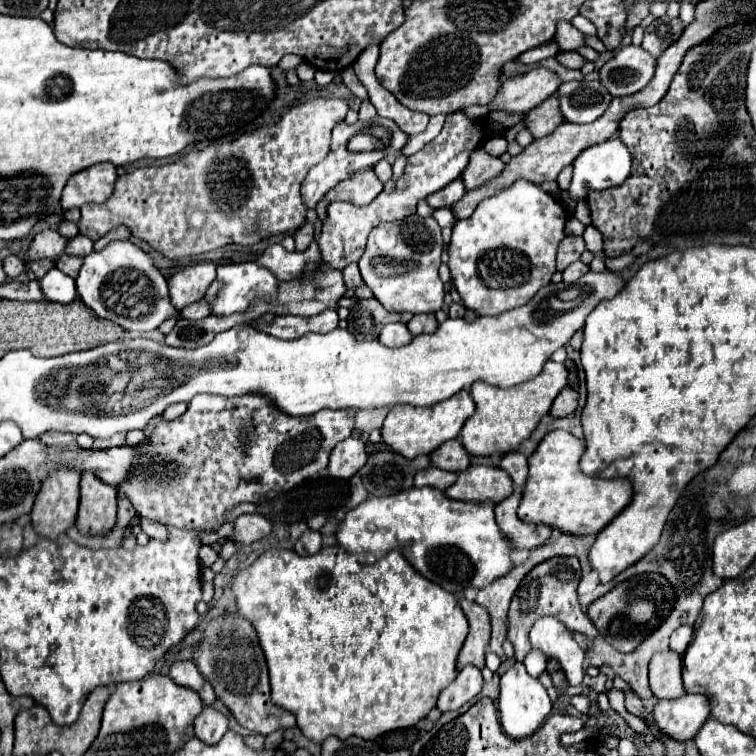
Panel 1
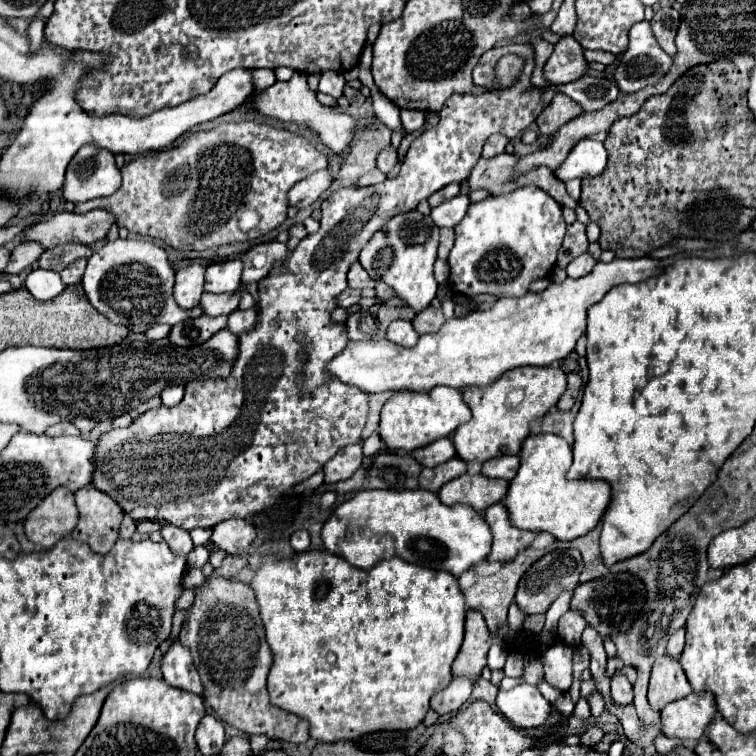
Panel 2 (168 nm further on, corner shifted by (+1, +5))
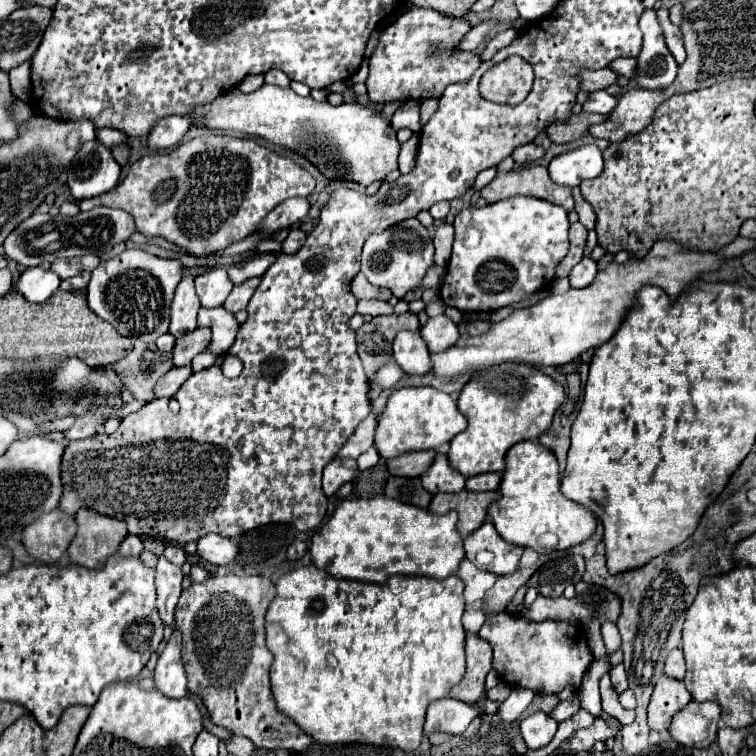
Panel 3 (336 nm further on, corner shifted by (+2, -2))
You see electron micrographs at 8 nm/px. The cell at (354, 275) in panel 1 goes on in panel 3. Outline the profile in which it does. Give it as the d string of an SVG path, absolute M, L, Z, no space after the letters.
M357 273L355 279L351 281L351 293L357 299L383 299L383 301L389 301L389 297L391 297L391 293L387 289L373 287L363 273Z

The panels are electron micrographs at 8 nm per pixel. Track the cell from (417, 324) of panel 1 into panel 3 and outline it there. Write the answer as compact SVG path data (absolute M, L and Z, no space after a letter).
M447 315L429 317L429 321L419 329L429 351L445 351L459 339L457 325Z

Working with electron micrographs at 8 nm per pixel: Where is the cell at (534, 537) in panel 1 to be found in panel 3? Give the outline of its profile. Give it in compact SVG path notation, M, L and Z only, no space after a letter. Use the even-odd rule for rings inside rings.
M485 521L477 531L473 531L467 539L465 539L465 551L467 551L467 559L485 571L491 571L495 575L509 575L517 571L523 547L517 547L513 543L507 543L495 529L495 525L491 521ZM487 553L489 561L479 563L477 555Z

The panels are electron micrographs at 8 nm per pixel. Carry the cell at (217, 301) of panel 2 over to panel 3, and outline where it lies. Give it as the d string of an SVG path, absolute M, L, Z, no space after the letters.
M247 279L247 283L241 283L241 285L233 287L233 291L231 291L231 295L225 299L223 307L225 307L227 311L231 311L231 313L237 313L237 311L245 309L247 303L249 303L249 299L251 299L253 293L255 293L259 281L261 281L261 279Z

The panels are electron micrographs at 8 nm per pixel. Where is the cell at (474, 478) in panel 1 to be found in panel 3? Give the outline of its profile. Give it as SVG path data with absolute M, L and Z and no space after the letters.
M463 489L459 493L437 493L431 499L429 511L443 515L451 509L459 513L459 531L463 537L479 529L479 525L485 523L487 519L487 509L491 503L495 503L501 497L499 491L491 493L479 493L479 491L469 491Z

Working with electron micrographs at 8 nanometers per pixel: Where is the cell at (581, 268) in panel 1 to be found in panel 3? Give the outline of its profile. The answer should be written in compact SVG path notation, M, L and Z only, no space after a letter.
M583 257L569 273L571 287L579 289L579 287L585 287L585 285L591 285L595 275L597 275L597 263L591 257Z

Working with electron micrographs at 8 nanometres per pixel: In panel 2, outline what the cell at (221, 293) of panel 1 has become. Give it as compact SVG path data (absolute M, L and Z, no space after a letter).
M228 260L228 262L214 262L206 266L206 282L204 292L224 294L224 292L236 292L240 286L242 276L242 262L240 260Z

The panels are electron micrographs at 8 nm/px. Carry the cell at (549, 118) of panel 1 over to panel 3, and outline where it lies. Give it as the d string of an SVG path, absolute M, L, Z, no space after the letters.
M583 111L581 115L571 115L567 121L551 123L547 127L547 135L553 143L569 143L569 141L575 141L575 139L587 135L589 125L595 125L601 121L603 121L603 115Z

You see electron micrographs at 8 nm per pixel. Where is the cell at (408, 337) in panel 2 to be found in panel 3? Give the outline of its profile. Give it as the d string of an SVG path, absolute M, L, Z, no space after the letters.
M399 331L395 335L393 357L409 375L425 375L431 371L429 349L417 331Z

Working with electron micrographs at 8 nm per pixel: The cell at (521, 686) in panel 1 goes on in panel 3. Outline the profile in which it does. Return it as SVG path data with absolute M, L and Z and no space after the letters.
M537 711L537 713L531 713L525 719L521 719L519 727L521 727L521 735L523 735L527 747L539 749L539 747L545 747L553 739L553 735L557 731L557 721L549 713Z

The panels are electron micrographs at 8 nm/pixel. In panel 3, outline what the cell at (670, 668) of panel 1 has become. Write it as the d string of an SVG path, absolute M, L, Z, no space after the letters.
M661 675L651 701L649 701L649 727L663 733L667 731L671 717L691 701L691 693L685 683L667 675Z

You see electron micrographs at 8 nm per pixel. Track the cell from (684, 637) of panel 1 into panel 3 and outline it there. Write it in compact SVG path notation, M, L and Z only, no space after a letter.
M679 647L673 649L673 651L667 655L665 673L667 673L669 677L675 677L675 679L683 679L683 677L685 677L685 659L683 659L683 651L681 651Z

